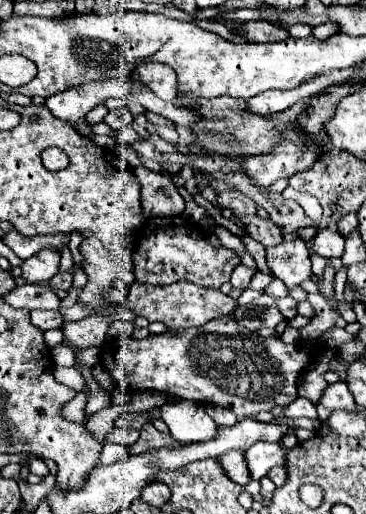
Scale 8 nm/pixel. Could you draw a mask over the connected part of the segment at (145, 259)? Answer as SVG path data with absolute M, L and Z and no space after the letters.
M183 216L173 218L149 218L139 246L133 254L133 274L139 284L165 286L173 282L193 282L203 288L219 288L229 282L231 272L239 264L239 256L227 248L211 246L205 236L199 236L199 228L189 224Z

